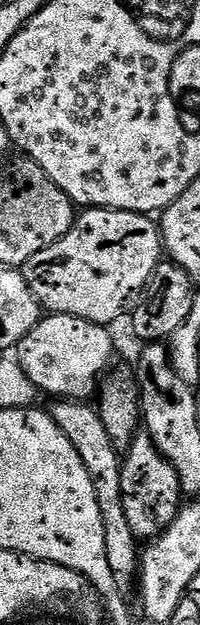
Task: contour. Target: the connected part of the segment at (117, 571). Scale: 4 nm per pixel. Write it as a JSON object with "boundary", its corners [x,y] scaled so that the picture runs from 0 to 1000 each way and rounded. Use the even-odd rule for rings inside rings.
{"boundary":[[[280,638],[245,658],[265,675],[305,682],[305,694],[365,707],[365,720],[405,726],[405,739],[425,739],[425,752],[445,752],[445,765],[465,770],[465,786],[485,789],[485,810],[505,810],[505,835],[525,835],[525,886],[545,893],[545,912],[585,925],[605,938],[670,936],[685,928],[705,870],[680,864],[645,834],[625,830],[625,810],[605,803],[605,734],[600,718],[580,717],[565,701],[525,688],[525,675],[505,675],[490,651],[410,640]]]}

